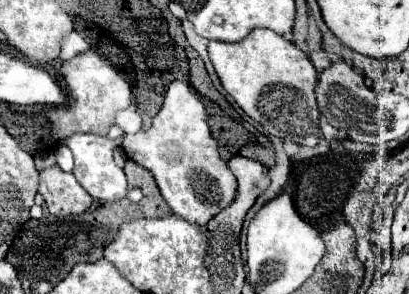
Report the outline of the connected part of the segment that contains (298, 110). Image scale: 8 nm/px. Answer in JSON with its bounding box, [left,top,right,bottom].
[207,28,319,146]

